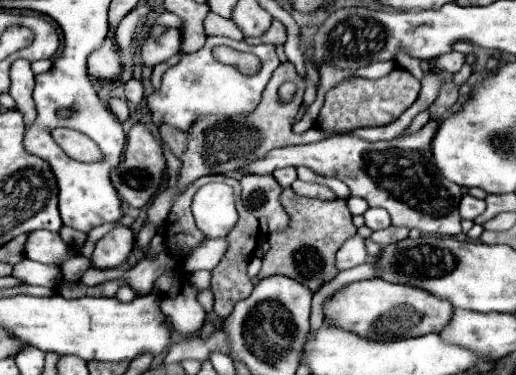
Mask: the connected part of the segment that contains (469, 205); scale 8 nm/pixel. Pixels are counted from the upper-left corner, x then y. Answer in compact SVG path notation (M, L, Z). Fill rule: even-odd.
M464 194L462 202L460 202L460 216L462 216L462 218L474 220L474 218L480 216L484 210L486 210L484 200L478 200L478 198L470 196L470 194Z

